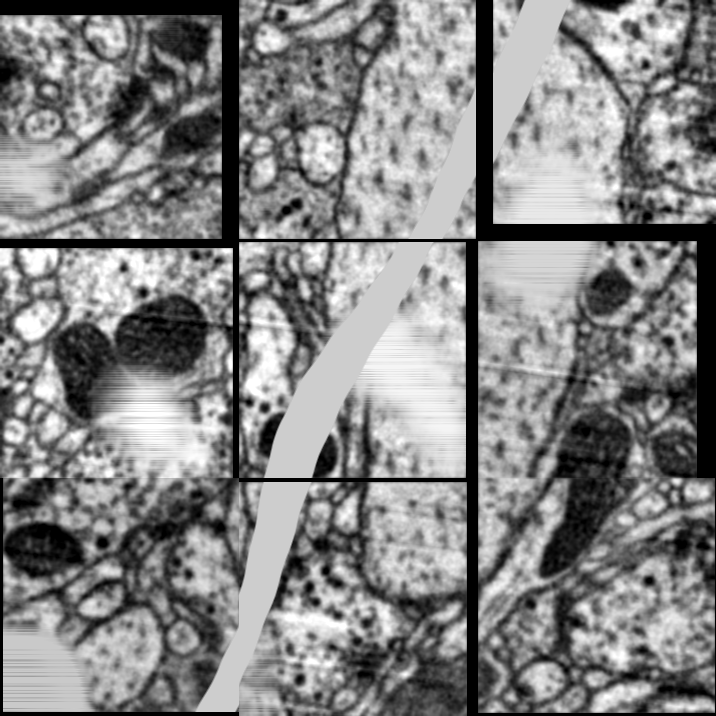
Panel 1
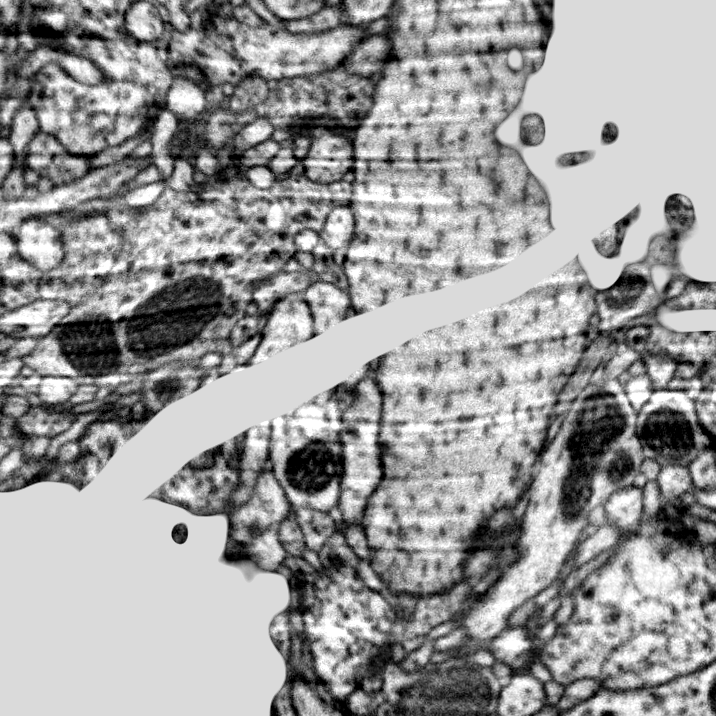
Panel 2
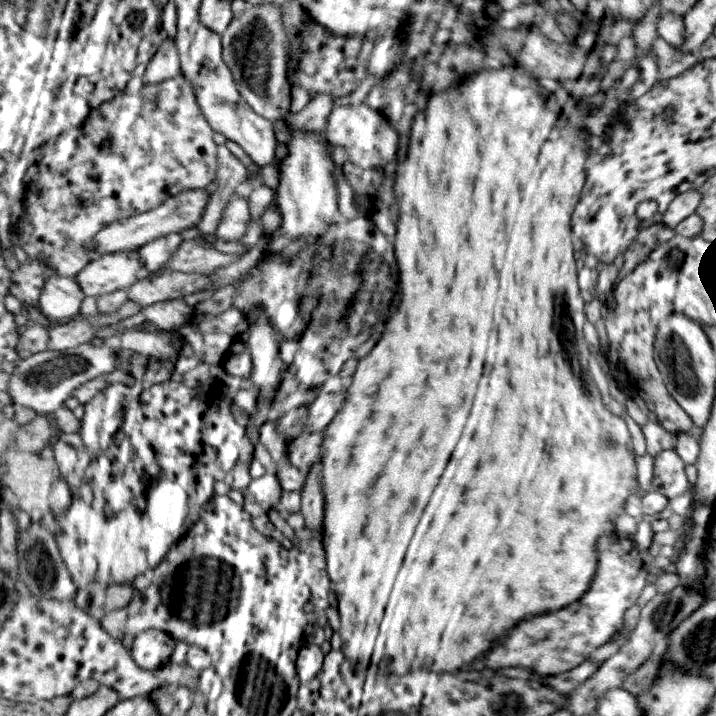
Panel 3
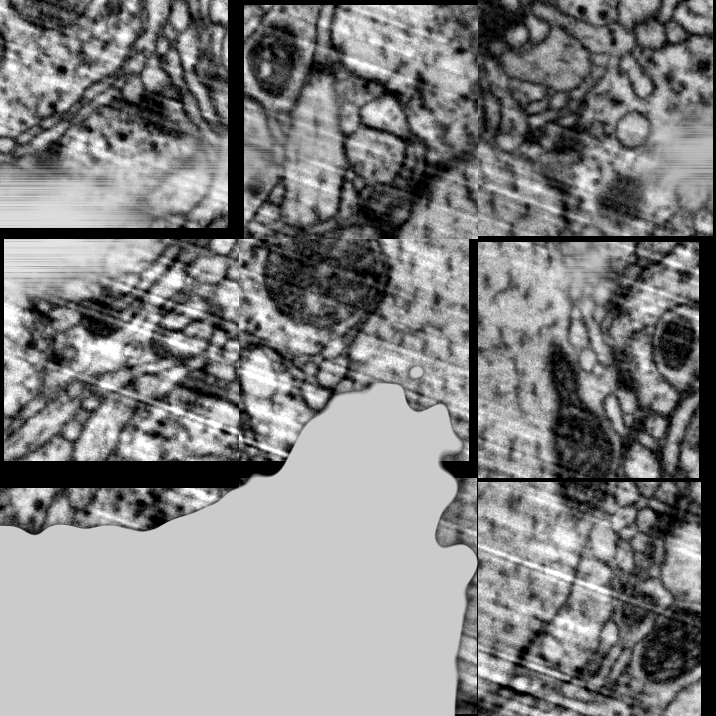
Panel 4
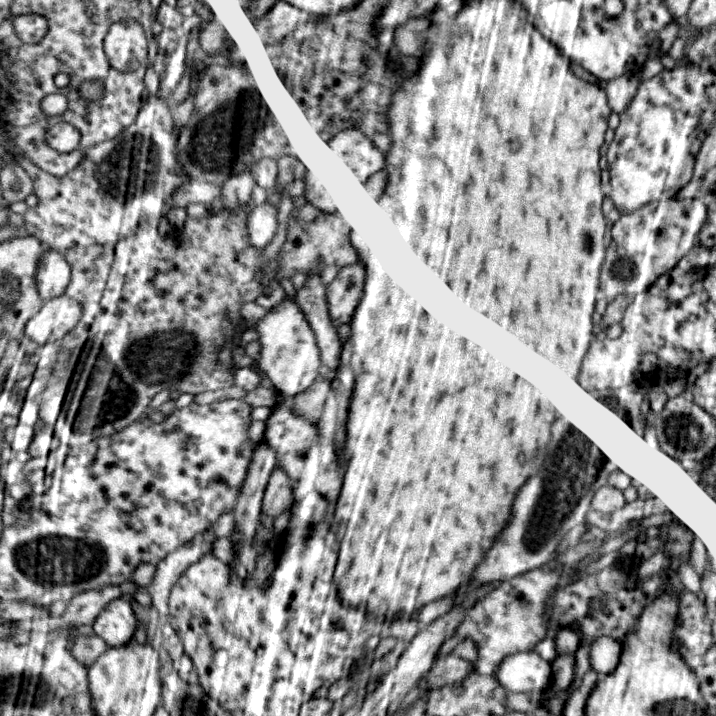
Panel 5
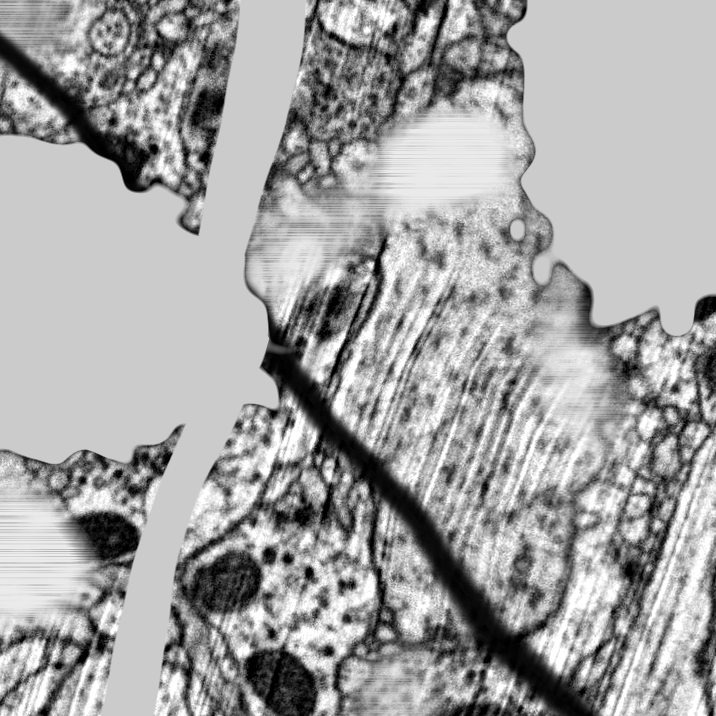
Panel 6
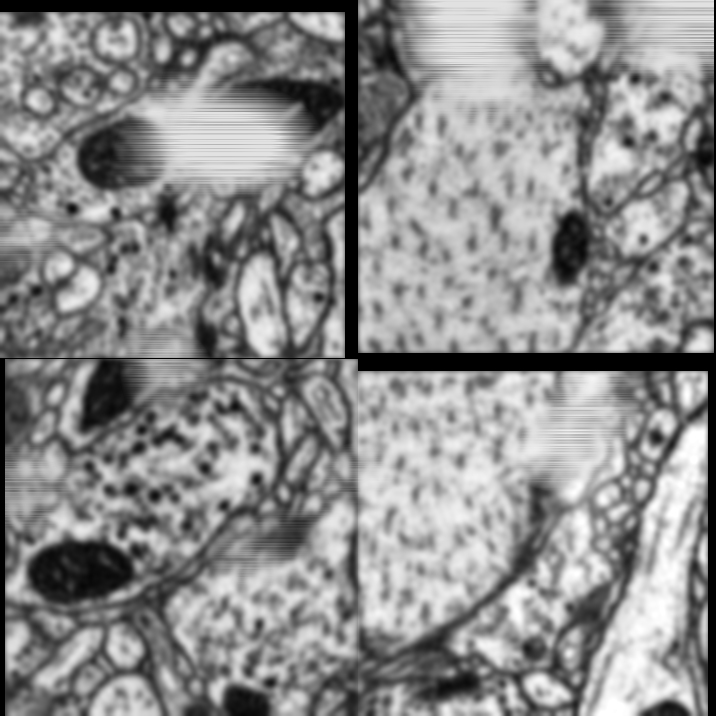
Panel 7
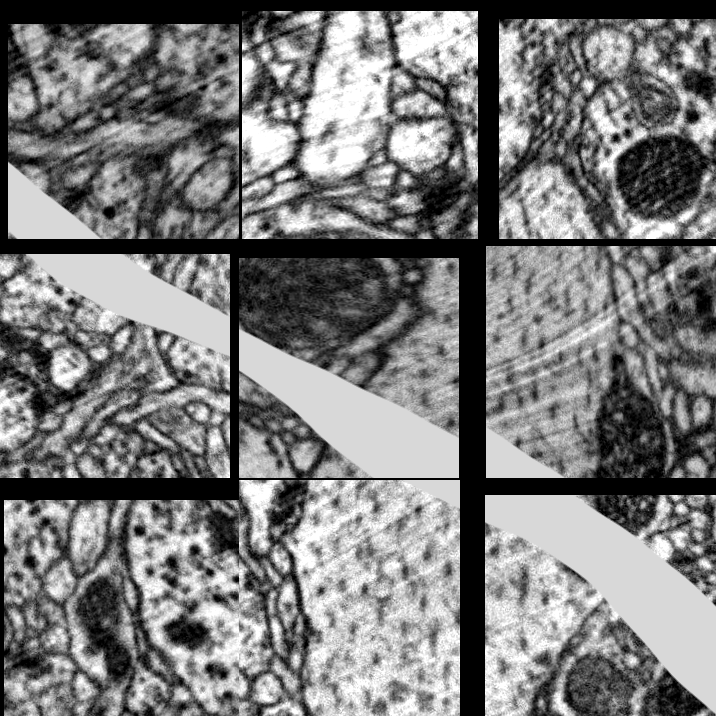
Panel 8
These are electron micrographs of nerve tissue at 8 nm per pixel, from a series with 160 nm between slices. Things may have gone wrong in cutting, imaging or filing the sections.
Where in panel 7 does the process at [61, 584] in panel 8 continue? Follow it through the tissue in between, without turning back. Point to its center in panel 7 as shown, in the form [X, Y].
[53, 467]

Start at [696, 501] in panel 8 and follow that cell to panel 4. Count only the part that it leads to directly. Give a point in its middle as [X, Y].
[643, 467]

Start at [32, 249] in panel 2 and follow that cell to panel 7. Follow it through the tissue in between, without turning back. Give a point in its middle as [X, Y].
[61, 264]

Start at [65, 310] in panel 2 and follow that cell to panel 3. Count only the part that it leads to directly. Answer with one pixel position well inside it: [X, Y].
[112, 273]

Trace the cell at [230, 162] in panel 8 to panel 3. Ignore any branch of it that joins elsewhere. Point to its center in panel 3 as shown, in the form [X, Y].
[183, 212]

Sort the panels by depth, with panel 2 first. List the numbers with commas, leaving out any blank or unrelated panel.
2, 1, 5, 7, 6, 3, 4, 8

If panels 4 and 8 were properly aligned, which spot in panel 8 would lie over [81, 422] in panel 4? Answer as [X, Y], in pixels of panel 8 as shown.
[67, 465]

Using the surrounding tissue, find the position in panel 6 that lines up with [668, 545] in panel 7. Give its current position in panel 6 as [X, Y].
[695, 556]

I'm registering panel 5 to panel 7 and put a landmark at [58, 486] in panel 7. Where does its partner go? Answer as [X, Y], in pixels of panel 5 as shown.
[48, 479]

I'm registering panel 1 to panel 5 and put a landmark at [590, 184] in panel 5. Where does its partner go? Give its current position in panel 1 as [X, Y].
[609, 182]

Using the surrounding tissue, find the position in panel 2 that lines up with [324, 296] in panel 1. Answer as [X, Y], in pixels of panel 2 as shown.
[344, 278]

